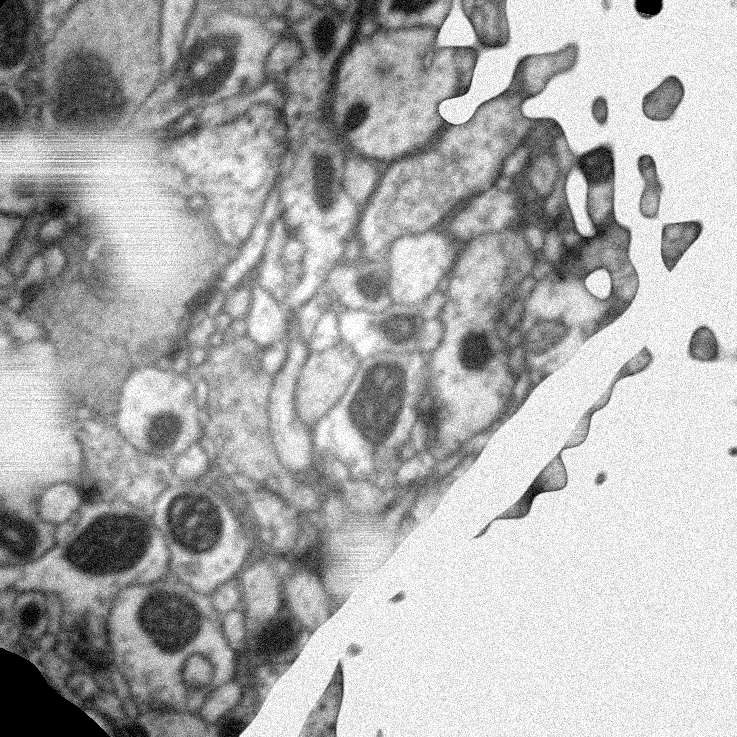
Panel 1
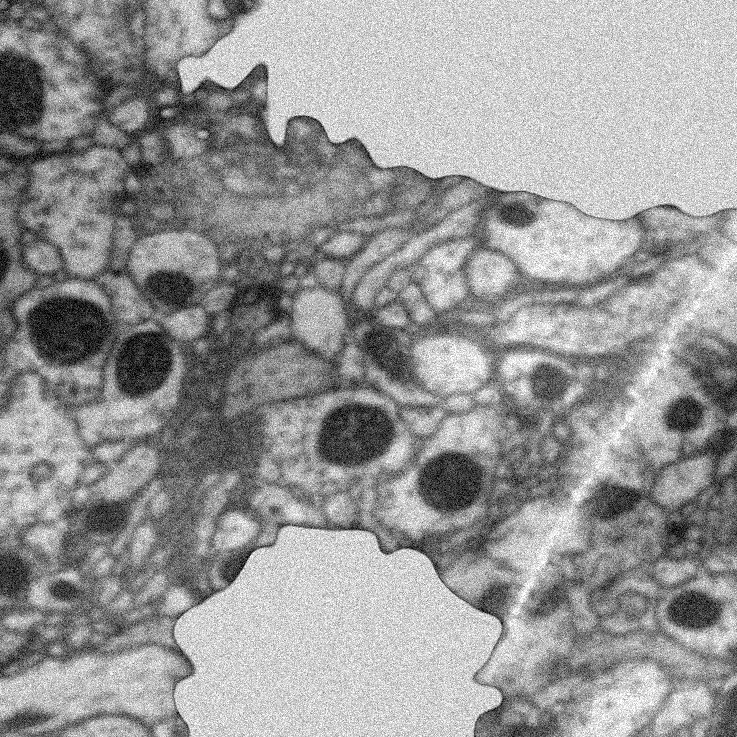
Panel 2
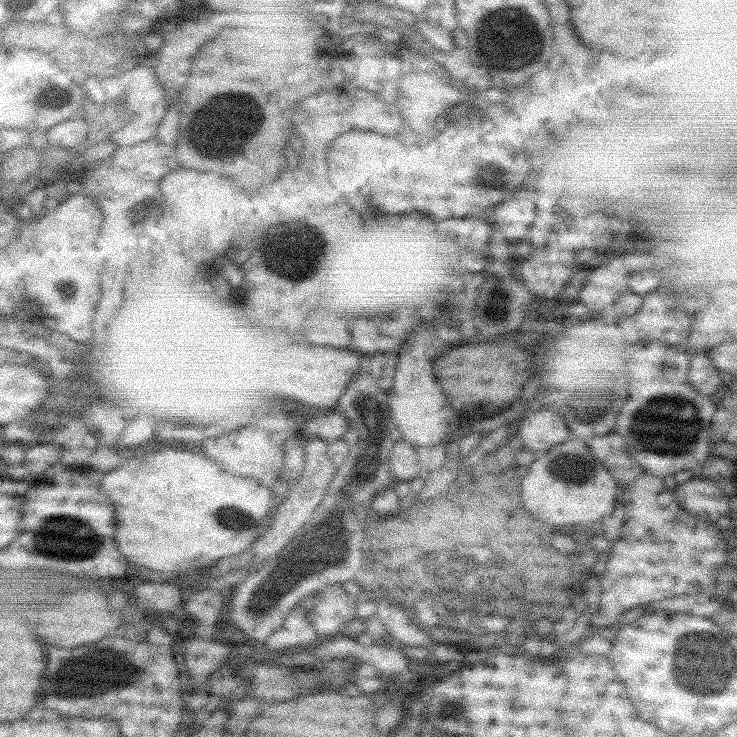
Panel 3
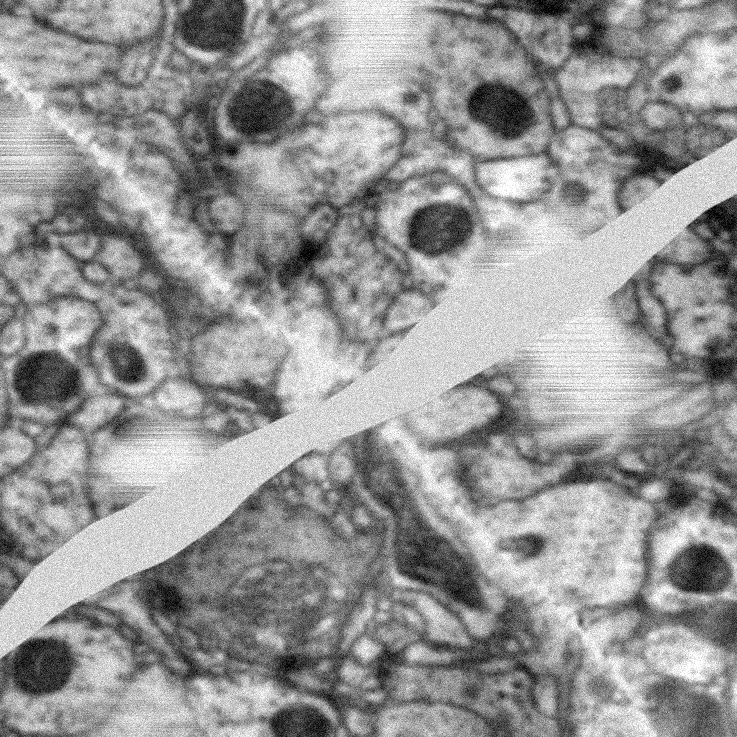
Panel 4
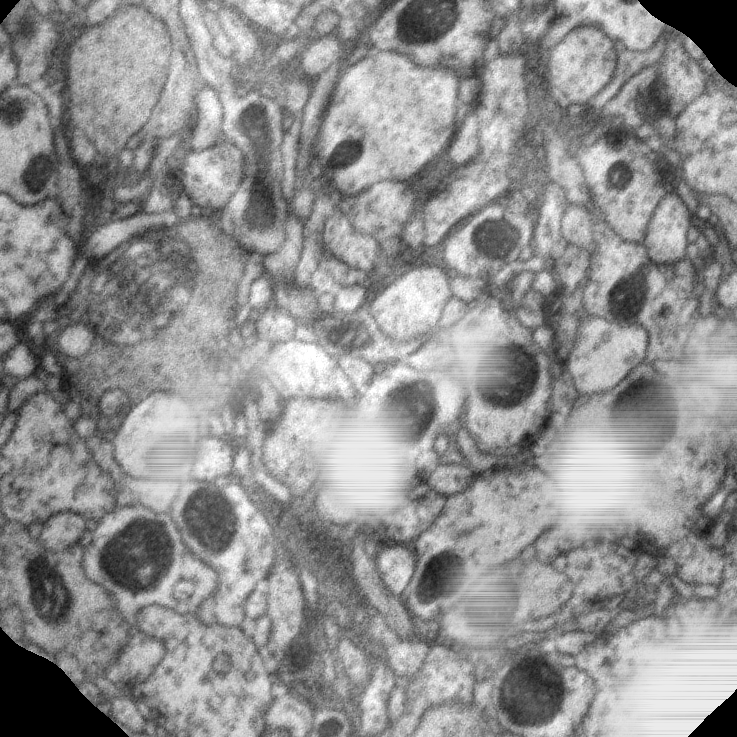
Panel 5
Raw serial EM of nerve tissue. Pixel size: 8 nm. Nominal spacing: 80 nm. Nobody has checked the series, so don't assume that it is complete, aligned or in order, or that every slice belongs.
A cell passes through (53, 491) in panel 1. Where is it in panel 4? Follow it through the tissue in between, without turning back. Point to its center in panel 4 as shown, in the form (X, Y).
(7, 449)

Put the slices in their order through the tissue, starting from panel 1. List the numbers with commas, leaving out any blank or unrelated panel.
1, 2, 5, 3, 4

